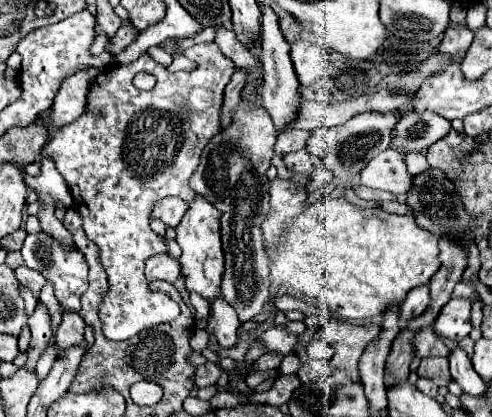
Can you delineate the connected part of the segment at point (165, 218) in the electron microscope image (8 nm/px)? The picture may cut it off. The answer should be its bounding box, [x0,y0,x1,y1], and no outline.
[151,197,187,227]

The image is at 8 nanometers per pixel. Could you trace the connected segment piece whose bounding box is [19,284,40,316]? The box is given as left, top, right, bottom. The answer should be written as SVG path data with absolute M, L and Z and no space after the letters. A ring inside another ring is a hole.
M19 285L19 292L21 297L23 297L25 302L25 313L27 316L31 316L36 309L36 305L40 302L39 298L33 295L30 289L23 287L23 285Z

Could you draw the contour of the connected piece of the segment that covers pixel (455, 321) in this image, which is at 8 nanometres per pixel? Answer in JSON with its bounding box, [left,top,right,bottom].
[433,299,471,341]

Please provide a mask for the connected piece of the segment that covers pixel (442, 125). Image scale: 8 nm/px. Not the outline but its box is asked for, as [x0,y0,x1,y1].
[391,113,451,155]

